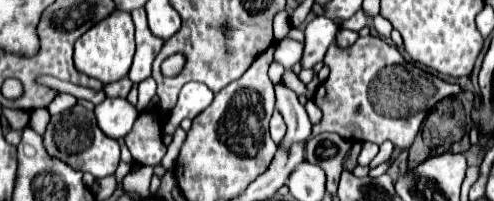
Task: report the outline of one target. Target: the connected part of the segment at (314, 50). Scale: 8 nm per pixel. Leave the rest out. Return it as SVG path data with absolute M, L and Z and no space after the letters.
M315 16L305 28L305 52L301 58L303 68L313 68L323 60L327 48L333 44L337 34L337 24L325 16Z

